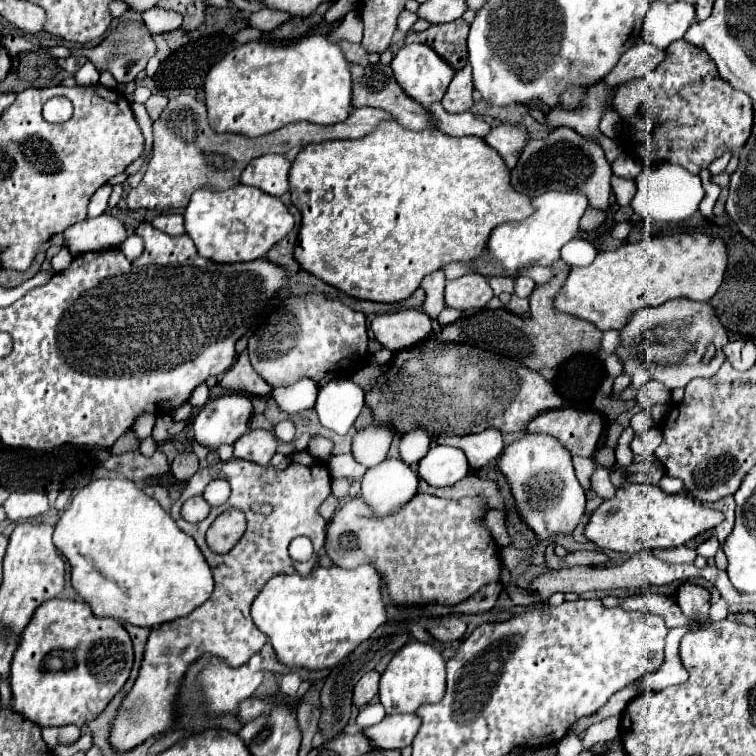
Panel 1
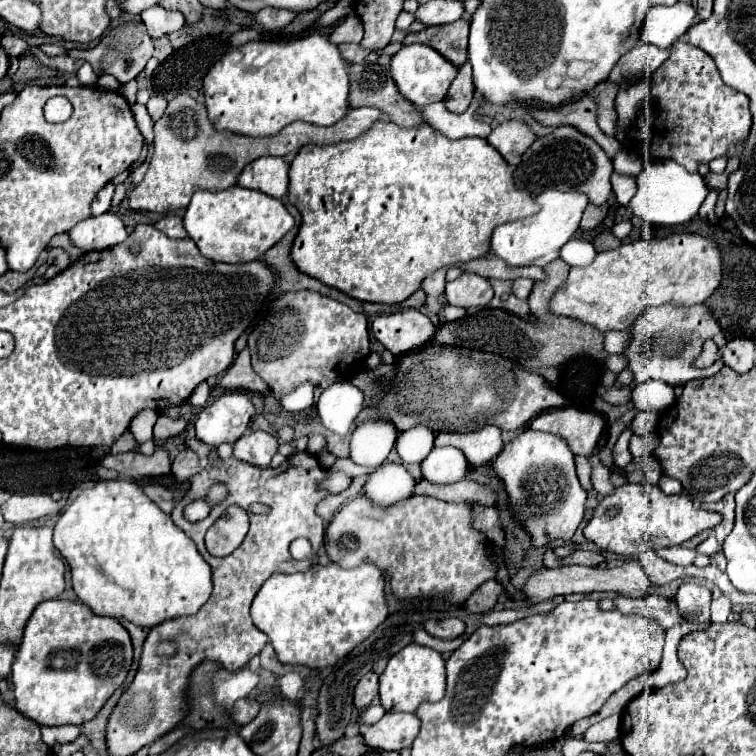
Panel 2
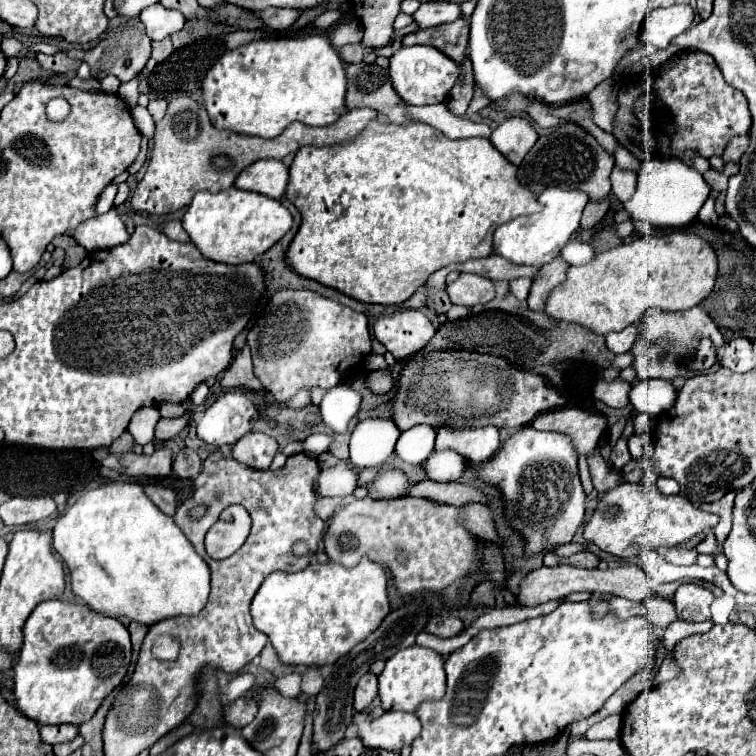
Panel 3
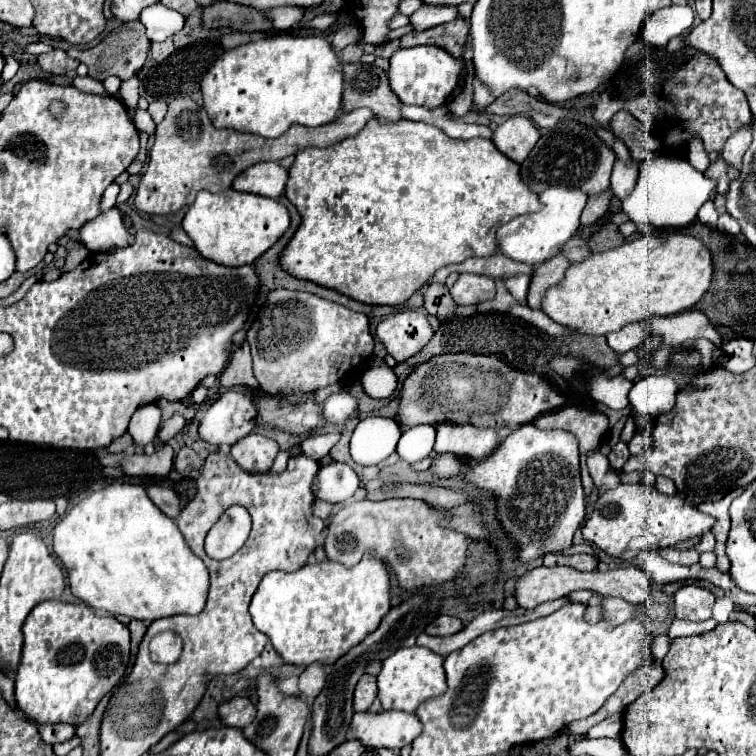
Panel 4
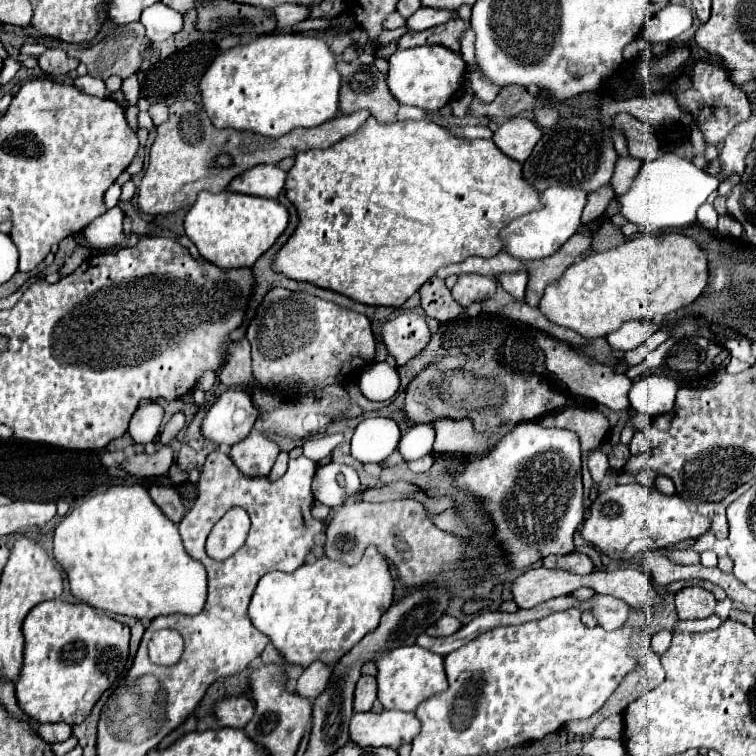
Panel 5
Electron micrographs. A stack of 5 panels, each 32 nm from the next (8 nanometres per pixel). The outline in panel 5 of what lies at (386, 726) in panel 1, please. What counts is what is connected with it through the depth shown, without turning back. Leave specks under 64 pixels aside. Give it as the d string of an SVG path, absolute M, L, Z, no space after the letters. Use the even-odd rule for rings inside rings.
M382 710L382 712L356 712L350 720L350 738L362 746L362 748L400 748L402 744L410 744L412 738L420 732L420 720L414 712L402 712L402 710Z

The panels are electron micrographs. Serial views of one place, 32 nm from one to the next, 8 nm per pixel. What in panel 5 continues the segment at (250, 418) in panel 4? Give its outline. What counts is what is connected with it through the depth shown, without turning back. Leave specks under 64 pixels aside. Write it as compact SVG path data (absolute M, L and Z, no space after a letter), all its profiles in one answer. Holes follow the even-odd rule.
M226 390L206 412L202 434L210 442L234 446L250 434L258 416L260 412L248 392Z

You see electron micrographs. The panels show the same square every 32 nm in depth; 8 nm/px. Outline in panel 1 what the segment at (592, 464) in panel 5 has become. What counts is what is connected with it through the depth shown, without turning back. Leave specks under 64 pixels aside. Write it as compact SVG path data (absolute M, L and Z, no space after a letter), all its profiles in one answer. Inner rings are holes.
M596 466L594 474L592 474L592 488L594 492L600 496L600 498L612 498L616 494L616 488L614 484L610 482L610 472L604 468L604 466Z

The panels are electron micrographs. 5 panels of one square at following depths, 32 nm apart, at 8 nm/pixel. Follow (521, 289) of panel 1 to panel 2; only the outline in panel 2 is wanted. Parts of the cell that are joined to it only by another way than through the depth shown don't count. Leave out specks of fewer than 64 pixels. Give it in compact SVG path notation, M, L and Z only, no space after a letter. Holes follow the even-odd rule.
M518 278L518 280L512 282L512 292L514 292L514 296L518 296L520 300L524 300L524 298L528 298L532 286L534 286L534 280L530 280L530 278Z

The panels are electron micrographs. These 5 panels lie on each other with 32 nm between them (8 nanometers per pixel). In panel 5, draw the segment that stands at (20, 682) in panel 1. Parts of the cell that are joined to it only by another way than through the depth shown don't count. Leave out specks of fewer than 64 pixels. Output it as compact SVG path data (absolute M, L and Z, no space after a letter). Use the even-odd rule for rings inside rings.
M40 602L28 612L22 632L26 646L22 674L16 682L16 698L24 714L40 724L80 724L102 692L126 670L130 628L88 604Z

